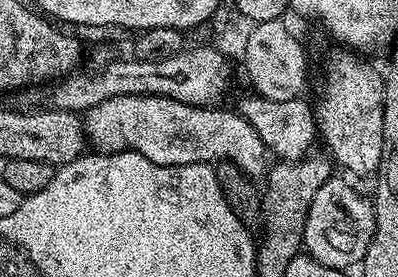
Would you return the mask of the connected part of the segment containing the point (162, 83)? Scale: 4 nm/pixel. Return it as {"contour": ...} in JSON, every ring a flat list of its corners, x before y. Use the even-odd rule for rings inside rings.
{"contour":[[213,45,208,47,187,47,184,51,164,61,141,61,135,58,114,58,99,67,78,69,62,76,50,87,50,103,56,110,86,113,95,105,117,96,157,95,173,98,191,106,216,106,229,85,230,62]]}

